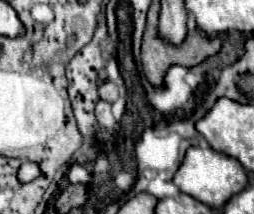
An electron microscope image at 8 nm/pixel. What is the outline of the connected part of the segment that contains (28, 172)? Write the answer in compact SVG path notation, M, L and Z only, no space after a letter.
M23 162L21 164L21 168L19 168L19 172L17 172L17 178L21 180L21 182L31 182L33 178L37 178L39 176L39 166L37 164L33 164L33 162Z

